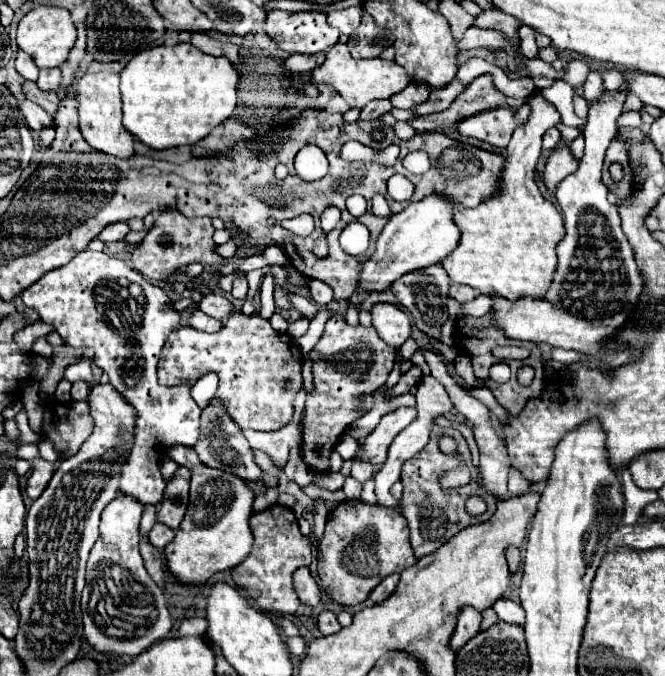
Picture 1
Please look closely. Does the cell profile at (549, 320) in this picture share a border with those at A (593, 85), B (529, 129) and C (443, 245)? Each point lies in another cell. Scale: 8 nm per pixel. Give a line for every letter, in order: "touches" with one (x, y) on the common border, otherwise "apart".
A: touches (602, 84)
B: touches (554, 272)
C: apart

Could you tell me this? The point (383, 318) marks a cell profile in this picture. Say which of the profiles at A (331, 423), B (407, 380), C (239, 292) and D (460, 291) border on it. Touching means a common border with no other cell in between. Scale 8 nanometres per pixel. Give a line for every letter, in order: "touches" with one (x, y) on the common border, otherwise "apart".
A: touches (381, 338)
B: apart
C: apart
D: apart

